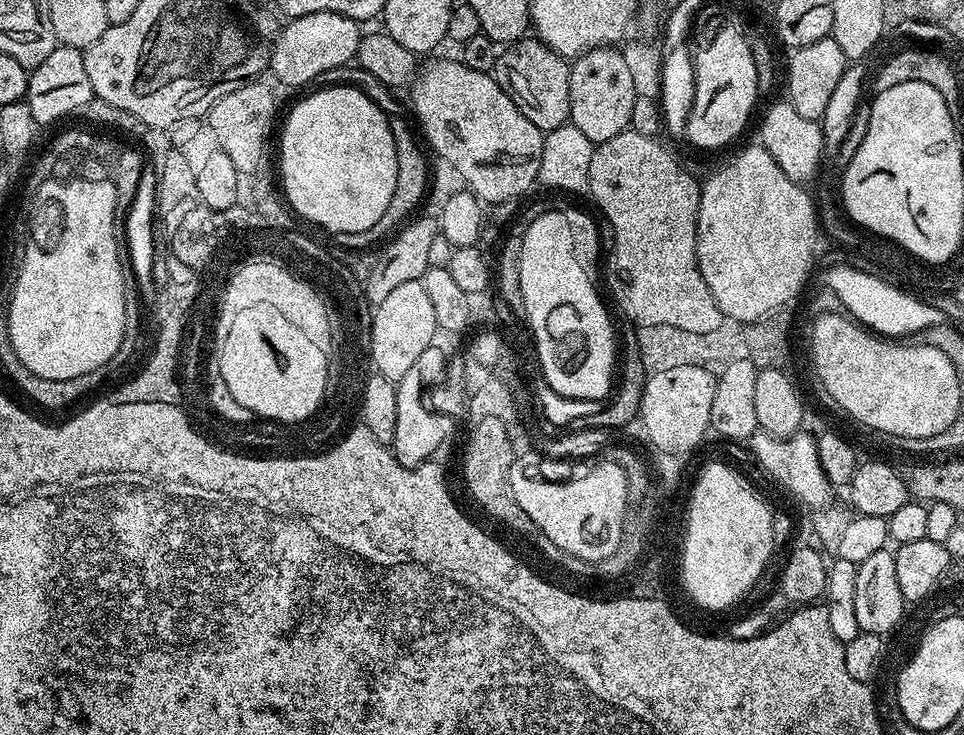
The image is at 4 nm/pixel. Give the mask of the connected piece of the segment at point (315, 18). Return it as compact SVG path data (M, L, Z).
M319 12L297 16L287 21L288 25L279 29L276 42L272 46L273 72L288 88L300 88L343 64L352 64L362 39L361 25L355 20L333 12Z

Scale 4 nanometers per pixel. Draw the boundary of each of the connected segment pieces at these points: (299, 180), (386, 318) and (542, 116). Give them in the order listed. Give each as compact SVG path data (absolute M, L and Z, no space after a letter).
M324 88L321 92L316 92L313 96L308 96L305 100L300 100L292 108L292 113L288 116L288 121L284 124L284 133L278 136L278 176L282 181L282 192L290 205L291 211L297 217L309 220L312 224L317 224L320 228L325 228L329 234L338 232L366 232L370 226L386 214L386 206L390 206L390 198L394 198L394 182L398 182L398 158L396 157L396 147L392 131L388 125L389 117L384 116L384 112L367 96L364 92L359 92L356 88Z
M419 280L406 282L396 287L382 303L375 305L372 313L372 337L370 338L370 364L379 375L387 380L398 381L406 375L406 370L414 366L422 350L433 347L432 340L438 336L434 309L430 297Z
M521 38L501 51L494 75L498 86L510 94L514 106L547 134L570 120L570 64L539 38L528 39Z

